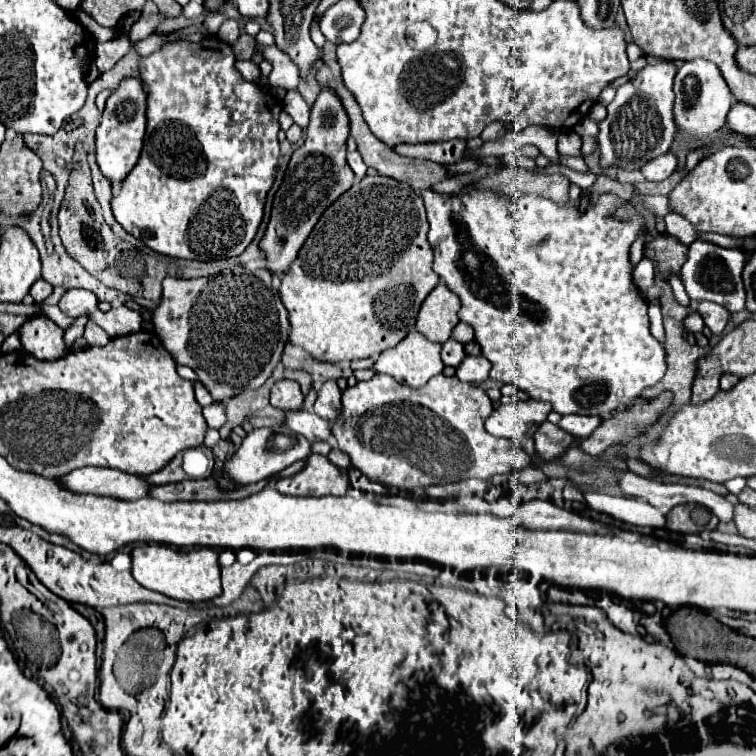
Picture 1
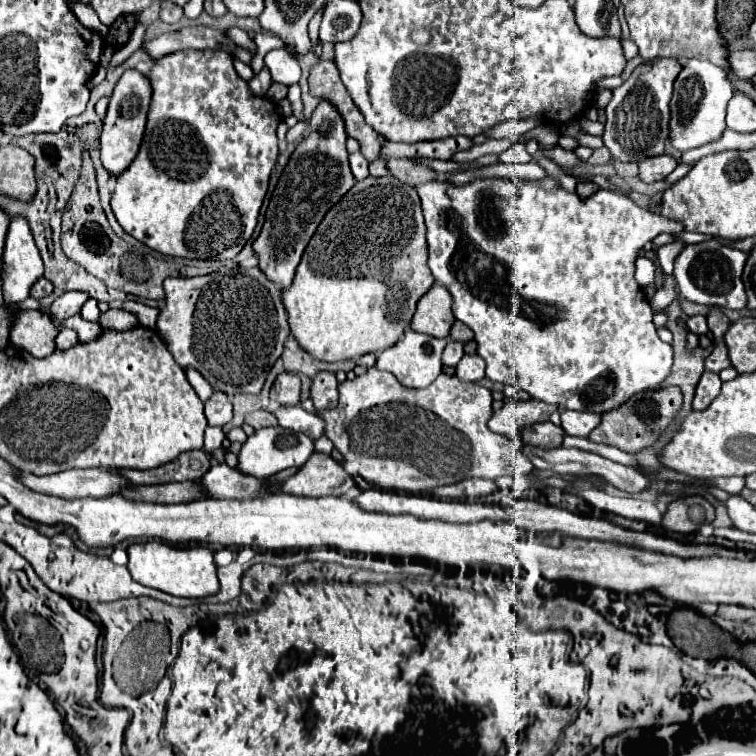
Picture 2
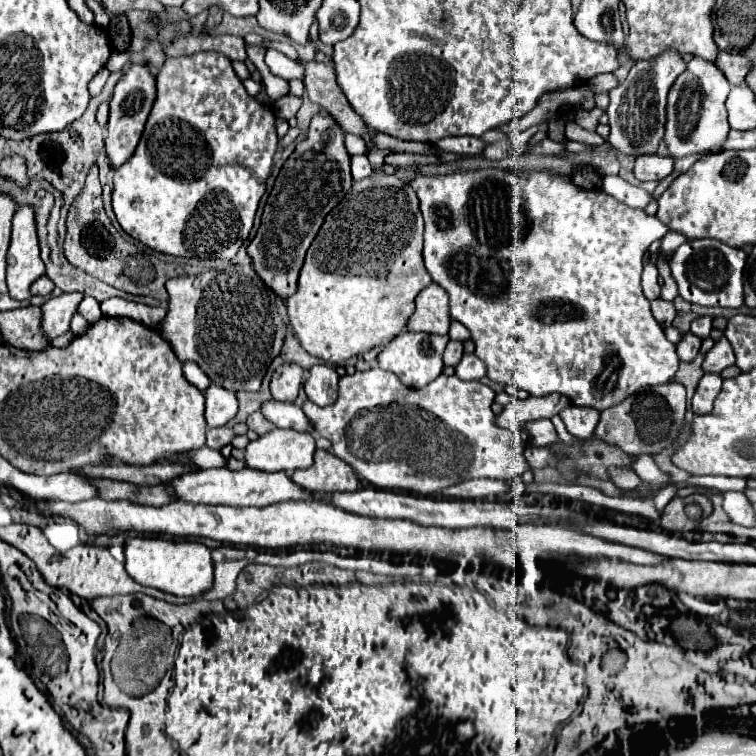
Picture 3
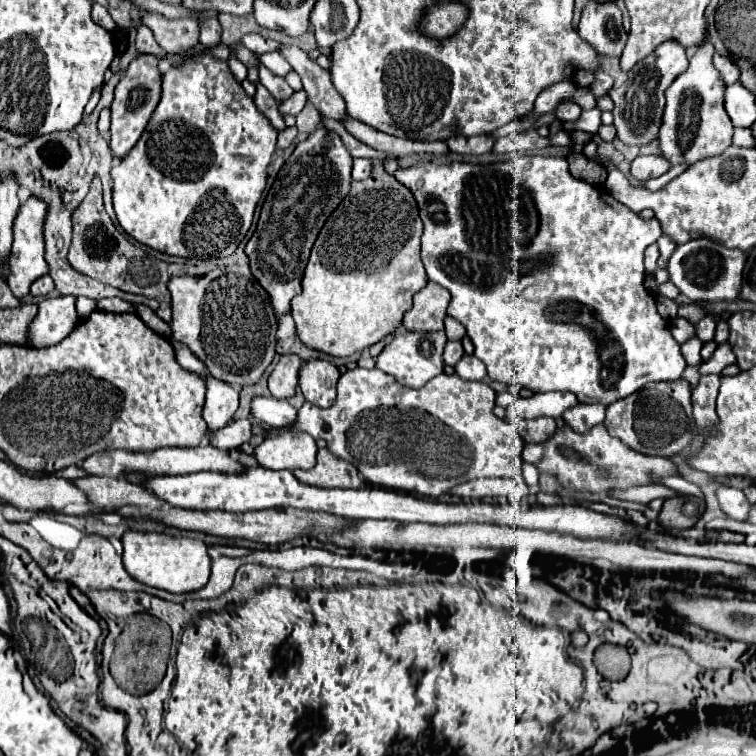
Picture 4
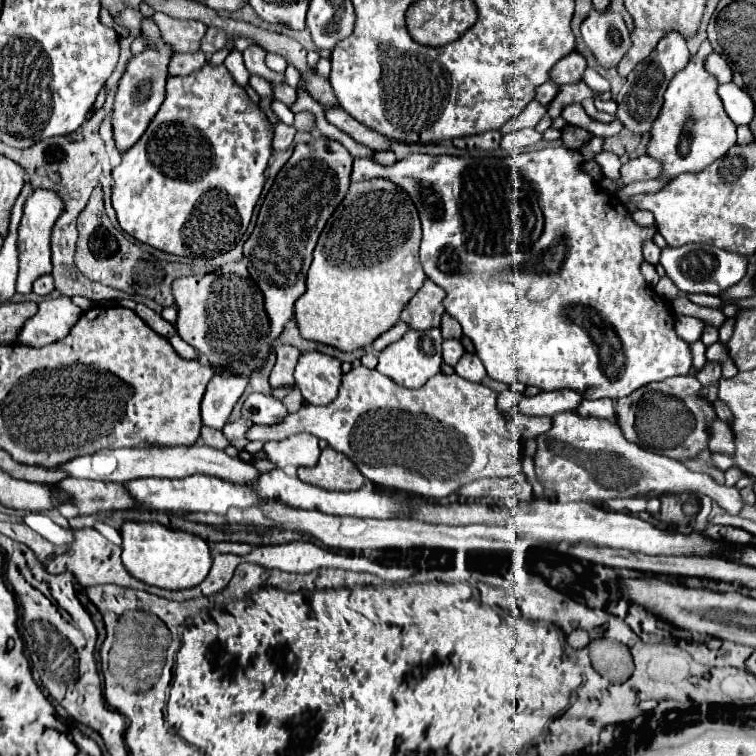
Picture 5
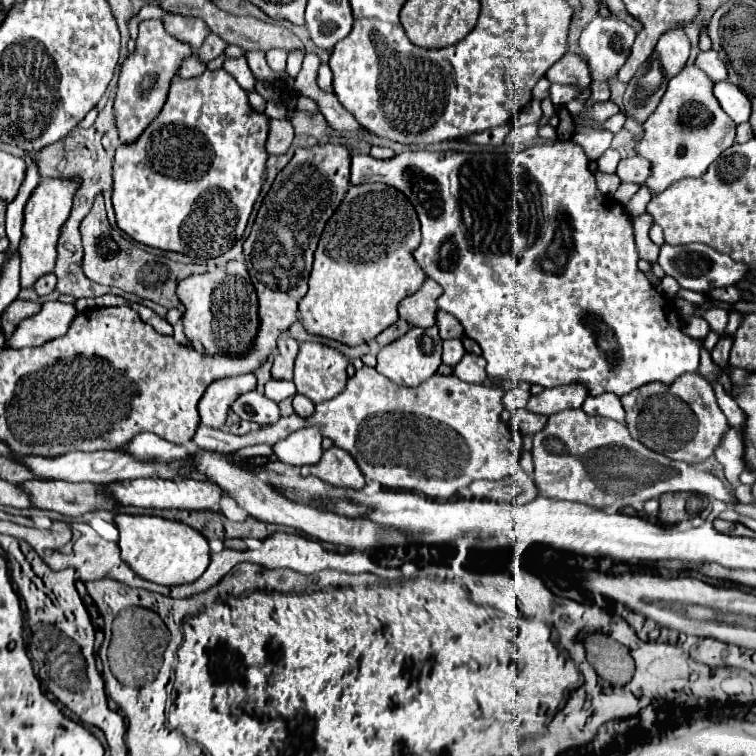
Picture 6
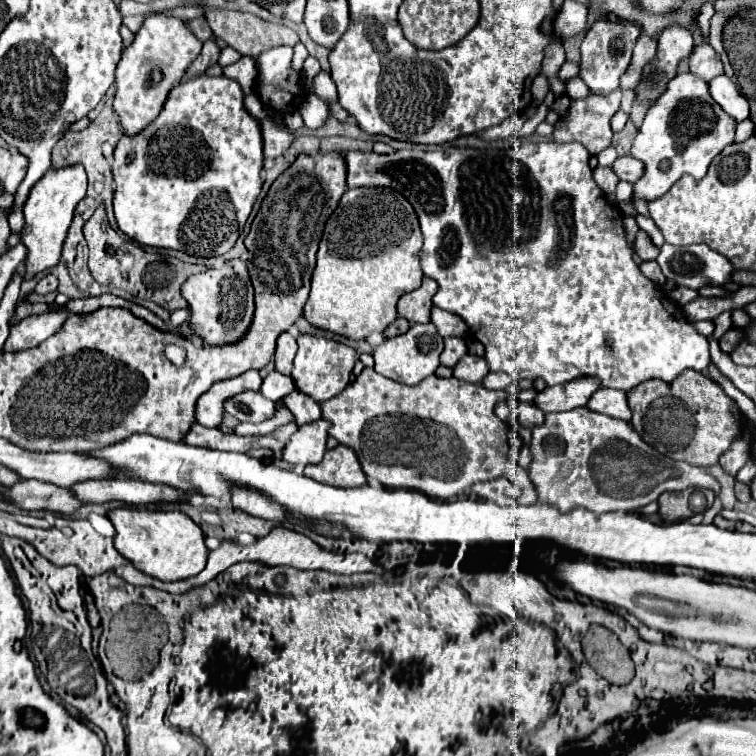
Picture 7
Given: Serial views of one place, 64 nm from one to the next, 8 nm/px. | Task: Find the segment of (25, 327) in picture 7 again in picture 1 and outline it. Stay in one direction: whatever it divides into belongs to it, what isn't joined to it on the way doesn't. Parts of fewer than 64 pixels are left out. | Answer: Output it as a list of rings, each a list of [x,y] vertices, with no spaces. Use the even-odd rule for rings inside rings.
[[[68,290],[60,302],[58,302],[58,308],[66,314],[66,316],[72,316],[72,318],[78,318],[82,314],[90,314],[90,320],[100,324],[100,326],[106,326],[108,324],[108,318],[106,314],[102,314],[98,310],[98,298],[88,292],[88,290]]]

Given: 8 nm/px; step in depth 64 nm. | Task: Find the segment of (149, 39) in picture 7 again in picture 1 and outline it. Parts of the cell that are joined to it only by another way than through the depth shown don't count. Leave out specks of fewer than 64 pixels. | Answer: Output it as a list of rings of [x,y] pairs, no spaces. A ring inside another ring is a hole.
[[[128,76],[108,98],[100,126],[96,130],[96,160],[102,174],[110,182],[122,182],[138,162],[144,130],[146,130],[146,90],[140,78]]]

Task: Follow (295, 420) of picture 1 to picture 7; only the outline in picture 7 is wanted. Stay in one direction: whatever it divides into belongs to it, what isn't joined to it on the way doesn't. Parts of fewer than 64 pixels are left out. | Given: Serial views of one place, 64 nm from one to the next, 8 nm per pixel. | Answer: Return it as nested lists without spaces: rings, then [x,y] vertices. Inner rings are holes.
[[[246,390],[242,394],[236,394],[234,398],[228,398],[224,402],[224,412],[234,416],[240,422],[262,422],[272,416],[274,402],[266,400],[260,392]]]

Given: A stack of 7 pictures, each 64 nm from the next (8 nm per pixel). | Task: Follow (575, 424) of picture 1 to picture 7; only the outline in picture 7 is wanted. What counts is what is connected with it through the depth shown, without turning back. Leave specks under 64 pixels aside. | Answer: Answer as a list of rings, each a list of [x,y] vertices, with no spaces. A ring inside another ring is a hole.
[[[600,388],[592,394],[588,408],[594,412],[602,412],[614,418],[630,420],[630,406],[626,404],[626,392],[624,390],[610,390],[610,388]]]

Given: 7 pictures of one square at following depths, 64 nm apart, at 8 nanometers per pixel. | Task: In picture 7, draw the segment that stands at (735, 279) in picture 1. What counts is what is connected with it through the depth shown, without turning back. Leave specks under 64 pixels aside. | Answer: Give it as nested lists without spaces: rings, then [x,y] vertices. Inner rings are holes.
[[[664,244],[656,262],[662,268],[666,280],[672,280],[686,288],[702,288],[702,286],[722,286],[730,280],[734,272],[732,264],[722,258],[722,254],[714,252],[706,244],[692,246],[672,246]]]

